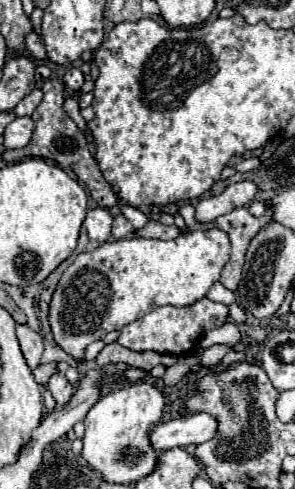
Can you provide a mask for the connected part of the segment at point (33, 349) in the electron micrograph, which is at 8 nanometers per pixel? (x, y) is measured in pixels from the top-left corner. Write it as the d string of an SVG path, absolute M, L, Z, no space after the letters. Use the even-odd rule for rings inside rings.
M17 325L17 339L21 343L21 351L23 351L27 365L31 369L35 369L39 365L39 359L41 359L41 353L43 353L41 335L37 331L29 329L27 325Z

